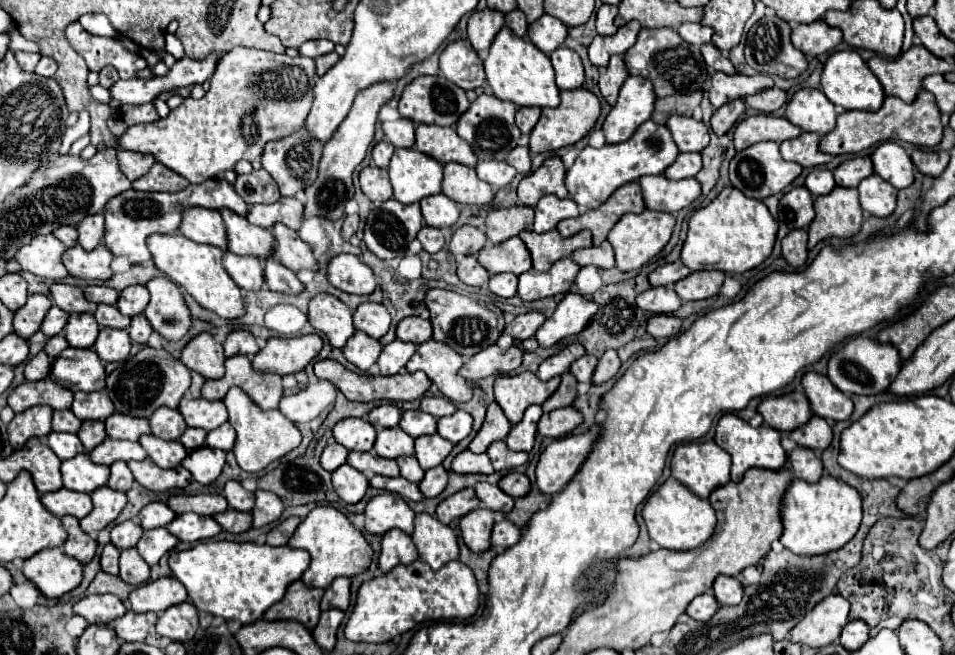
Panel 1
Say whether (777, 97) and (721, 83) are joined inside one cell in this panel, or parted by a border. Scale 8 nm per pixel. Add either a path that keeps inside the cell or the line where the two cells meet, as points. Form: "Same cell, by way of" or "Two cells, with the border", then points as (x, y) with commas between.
Two cells, with the border (744, 100), (745, 97), (757, 94), (762, 90), (767, 90), (768, 88), (773, 88), (775, 86)

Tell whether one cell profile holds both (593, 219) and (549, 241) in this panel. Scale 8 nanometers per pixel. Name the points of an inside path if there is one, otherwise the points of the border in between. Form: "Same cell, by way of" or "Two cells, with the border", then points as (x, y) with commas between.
Two cells, with the border (556, 229), (558, 230), (562, 238), (569, 238), (570, 236), (574, 236), (574, 234), (578, 234), (578, 232), (589, 230), (593, 236), (593, 245)

